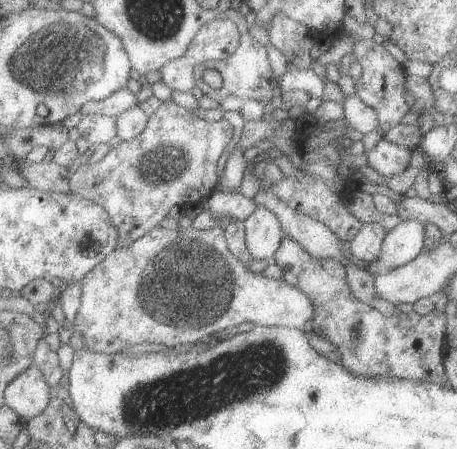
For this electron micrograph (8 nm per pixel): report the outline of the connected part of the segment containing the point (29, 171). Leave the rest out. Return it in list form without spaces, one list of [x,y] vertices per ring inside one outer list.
[[[50,155],[40,163],[26,160],[19,165],[18,169],[33,188],[38,188],[45,192],[73,192],[70,169],[63,168],[53,155]]]

